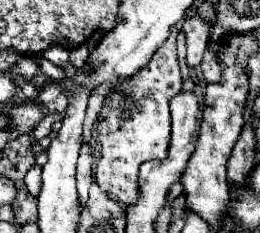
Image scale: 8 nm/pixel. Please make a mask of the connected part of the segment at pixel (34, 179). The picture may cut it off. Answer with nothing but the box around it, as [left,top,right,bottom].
[25,164,41,196]

